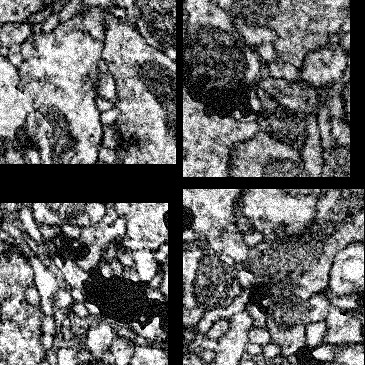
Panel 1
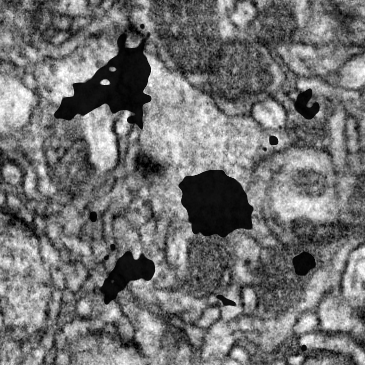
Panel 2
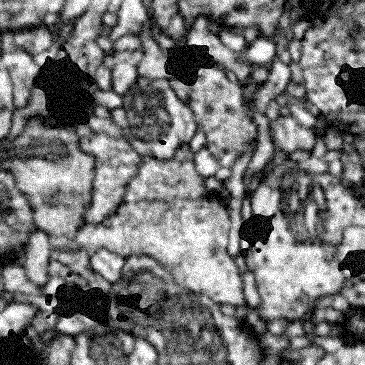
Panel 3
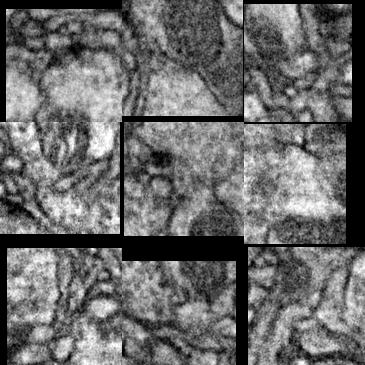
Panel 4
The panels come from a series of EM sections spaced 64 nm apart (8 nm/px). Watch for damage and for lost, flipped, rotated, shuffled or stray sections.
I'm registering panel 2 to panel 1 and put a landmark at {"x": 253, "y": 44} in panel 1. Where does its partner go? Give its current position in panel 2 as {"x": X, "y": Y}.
{"x": 279, "y": 56}

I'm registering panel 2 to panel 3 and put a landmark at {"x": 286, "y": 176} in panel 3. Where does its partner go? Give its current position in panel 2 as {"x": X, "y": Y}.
{"x": 79, "y": 178}

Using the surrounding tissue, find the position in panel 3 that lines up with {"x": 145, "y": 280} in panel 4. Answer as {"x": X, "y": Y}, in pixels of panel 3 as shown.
{"x": 203, "y": 99}

